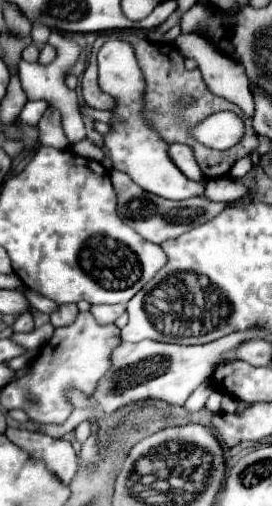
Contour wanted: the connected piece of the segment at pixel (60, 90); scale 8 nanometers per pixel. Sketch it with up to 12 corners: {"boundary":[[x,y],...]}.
{"boundary":[[50,33],[49,65],[19,63],[29,99],[45,99],[63,117],[69,143],[85,139],[77,95],[65,87],[81,47]]}

